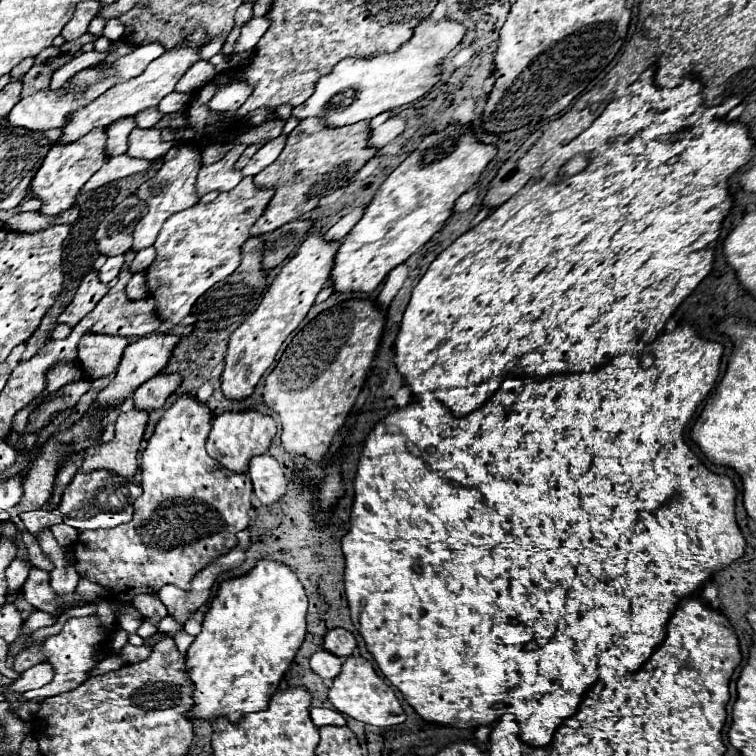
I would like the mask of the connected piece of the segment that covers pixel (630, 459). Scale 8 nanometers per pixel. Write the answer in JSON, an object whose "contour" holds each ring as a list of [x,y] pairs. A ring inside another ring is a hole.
{"contour":[[[680,324],[676,326],[674,332],[664,332],[660,334],[654,342],[644,346],[648,352],[652,352],[654,356],[654,364],[648,368],[642,368],[638,364],[638,358],[632,354],[622,354],[618,358],[612,358],[608,364],[600,366],[594,372],[580,372],[580,374],[558,374],[556,378],[530,378],[530,382],[524,382],[522,388],[518,392],[514,390],[496,390],[496,394],[492,398],[488,398],[488,402],[484,406],[480,406],[478,410],[470,412],[468,416],[456,418],[451,412],[448,412],[448,407],[438,400],[438,397],[448,397],[448,391],[456,391],[453,389],[442,389],[434,392],[422,394],[420,398],[412,398],[412,402],[408,402],[404,408],[396,408],[394,412],[390,412],[386,418],[378,420],[370,432],[364,438],[362,444],[362,452],[360,452],[360,460],[358,460],[358,468],[356,468],[356,476],[354,476],[354,500],[352,500],[352,508],[350,508],[350,528],[346,532],[346,536],[342,538],[340,546],[342,546],[342,554],[346,560],[344,566],[344,590],[346,590],[346,600],[348,600],[348,608],[350,608],[350,616],[354,626],[358,628],[358,632],[364,636],[366,648],[370,650],[370,654],[374,656],[378,668],[382,670],[382,674],[404,694],[406,702],[428,722],[436,722],[436,724],[448,724],[448,726],[458,726],[458,728],[468,728],[468,726],[480,726],[480,724],[492,724],[494,720],[498,720],[502,714],[512,712],[522,728],[522,738],[528,744],[534,746],[544,746],[548,744],[550,738],[550,728],[554,728],[552,724],[558,724],[564,718],[570,718],[578,704],[582,702],[584,694],[592,688],[592,684],[598,680],[600,670],[602,668],[610,668],[610,670],[626,670],[626,672],[634,672],[638,670],[654,652],[654,648],[664,640],[666,636],[666,622],[672,616],[676,604],[684,598],[684,596],[692,596],[692,592],[696,592],[706,580],[712,578],[712,574],[728,564],[732,564],[736,558],[740,558],[744,554],[744,538],[738,530],[736,518],[734,518],[734,498],[736,498],[736,486],[732,482],[730,476],[726,474],[714,474],[712,470],[708,470],[700,458],[690,450],[690,446],[684,442],[684,428],[688,424],[688,420],[692,418],[692,414],[696,412],[698,404],[706,398],[706,394],[714,388],[716,378],[718,378],[718,366],[720,366],[720,358],[724,354],[724,346],[720,342],[712,342],[706,340],[698,334],[698,330],[692,324]],[[678,492],[680,498],[678,500],[670,500],[670,496]]]}

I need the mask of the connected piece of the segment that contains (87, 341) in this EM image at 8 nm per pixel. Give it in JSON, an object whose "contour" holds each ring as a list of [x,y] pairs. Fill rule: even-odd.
{"contour":[[[86,334],[78,344],[78,362],[82,364],[88,378],[98,380],[116,372],[122,352],[128,346],[128,338],[106,336],[106,334]]]}

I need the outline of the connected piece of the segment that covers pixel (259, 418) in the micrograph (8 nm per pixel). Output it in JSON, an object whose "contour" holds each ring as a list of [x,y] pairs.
{"contour":[[[244,410],[244,412],[224,412],[220,416],[214,416],[212,430],[206,440],[208,456],[218,460],[224,468],[232,472],[246,472],[248,460],[256,454],[264,454],[276,434],[276,422],[272,416],[256,412],[256,410]]]}

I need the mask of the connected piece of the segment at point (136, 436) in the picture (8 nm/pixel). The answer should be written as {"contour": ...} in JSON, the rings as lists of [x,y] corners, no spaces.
{"contour":[[[128,410],[122,412],[116,420],[114,438],[106,444],[92,446],[84,452],[84,462],[80,472],[92,470],[112,470],[124,478],[130,478],[138,468],[138,448],[142,442],[142,434],[148,422],[148,412],[144,410]]]}

